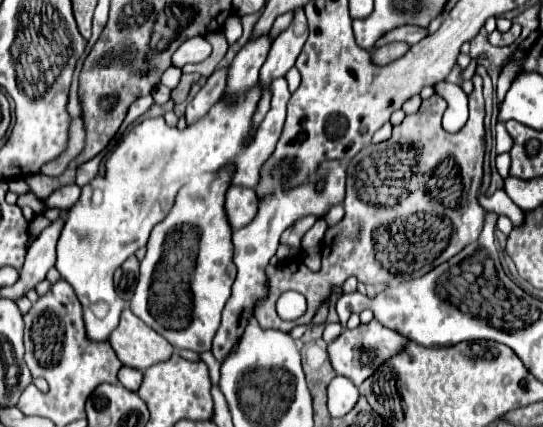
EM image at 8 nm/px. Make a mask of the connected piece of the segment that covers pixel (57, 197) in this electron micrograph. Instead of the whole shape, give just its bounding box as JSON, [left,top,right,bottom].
[47,184,81,210]

